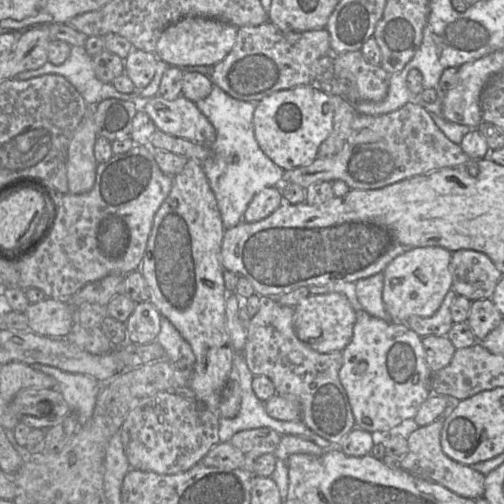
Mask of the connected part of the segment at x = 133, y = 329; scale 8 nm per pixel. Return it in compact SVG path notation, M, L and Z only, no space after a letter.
M150 301L137 303L125 323L127 341L136 344L155 341L160 333L161 319L162 315Z

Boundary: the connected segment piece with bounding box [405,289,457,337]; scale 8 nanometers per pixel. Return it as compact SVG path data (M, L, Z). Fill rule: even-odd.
M451 289L433 316L426 318L411 316L406 320L406 325L420 337L447 336L453 325L450 307L456 296L457 294Z

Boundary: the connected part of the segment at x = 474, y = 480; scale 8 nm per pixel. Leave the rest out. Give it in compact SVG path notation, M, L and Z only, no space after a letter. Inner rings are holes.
M442 416L429 425L418 426L416 430L407 432L408 452L400 459L400 467L415 476L436 482L459 496L475 500L485 492L485 475L451 459L443 452L441 431L444 419Z

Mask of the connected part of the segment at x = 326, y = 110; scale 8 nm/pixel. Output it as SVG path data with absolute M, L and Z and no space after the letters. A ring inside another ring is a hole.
M316 83L276 91L260 100L253 116L255 138L262 151L284 171L310 165L317 159L320 145L333 130L334 109L331 97Z

